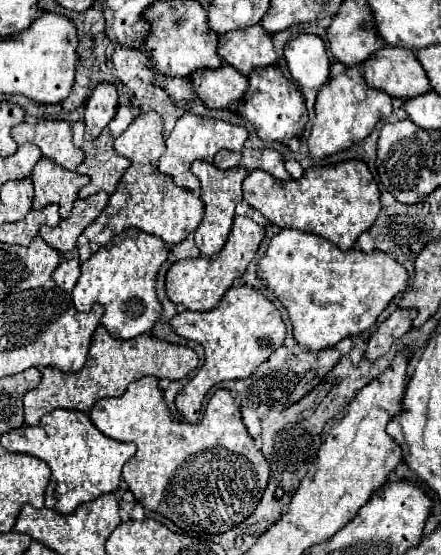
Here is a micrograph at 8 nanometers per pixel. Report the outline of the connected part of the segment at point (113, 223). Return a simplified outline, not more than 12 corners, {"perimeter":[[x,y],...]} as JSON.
{"perimeter":[[160,114],[114,140],[132,164],[84,230],[104,246],[138,228],[168,246],[198,228],[204,206],[158,170]]}

